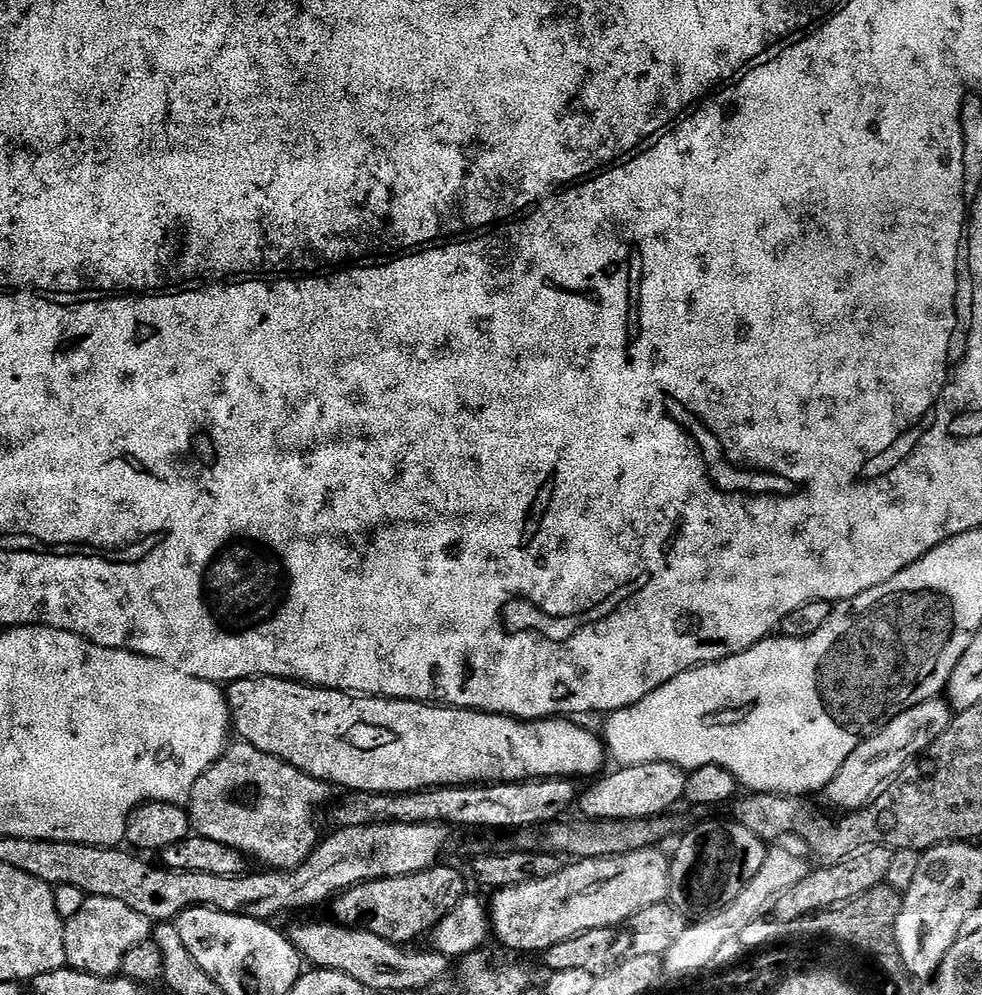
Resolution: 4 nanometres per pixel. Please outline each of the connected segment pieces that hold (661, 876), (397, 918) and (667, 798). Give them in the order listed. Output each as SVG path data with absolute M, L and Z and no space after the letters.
M659 847L643 848L634 854L611 856L597 860L582 860L569 863L554 878L534 880L529 878L522 886L501 888L493 891L490 900L490 928L512 952L536 952L543 954L550 946L566 942L586 930L616 928L627 925L646 906L665 903L672 887L672 865L669 857L660 853Z
M444 867L427 868L424 872L402 878L371 880L341 892L334 900L335 923L345 924L348 928L365 928L367 932L378 934L378 938L386 938L386 942L401 946L411 945L411 940L419 936L427 937L466 895L463 874L456 868Z
M650 762L633 768L623 766L601 775L590 788L578 796L578 808L590 820L641 820L651 816L671 813L679 800L685 799L684 791L688 782L688 772L670 762Z

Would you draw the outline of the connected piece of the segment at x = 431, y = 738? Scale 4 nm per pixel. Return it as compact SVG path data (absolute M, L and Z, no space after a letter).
M277 676L236 680L227 685L226 695L228 709L232 711L231 727L241 741L310 774L315 780L323 780L329 786L337 784L348 792L399 794L493 782L514 784L529 778L595 777L605 771L603 739L572 718L522 721L514 716L498 716L495 712L477 712L471 708L450 708L419 700L385 700L383 696L314 688Z

